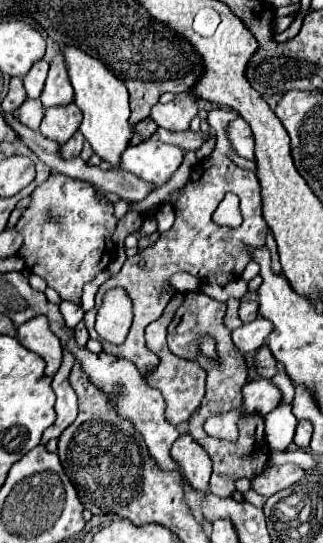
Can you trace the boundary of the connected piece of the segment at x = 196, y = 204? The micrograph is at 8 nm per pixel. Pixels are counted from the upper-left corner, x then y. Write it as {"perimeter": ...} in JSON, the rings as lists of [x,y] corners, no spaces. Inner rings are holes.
{"perimeter":[[[213,109],[209,111],[209,117],[207,117],[207,123],[211,125],[211,129],[215,131],[215,137],[217,137],[217,145],[213,149],[213,155],[209,155],[207,159],[199,161],[197,167],[193,169],[191,173],[191,179],[189,183],[185,185],[185,193],[179,197],[179,201],[175,203],[175,223],[173,227],[163,233],[159,237],[159,241],[151,247],[147,247],[147,269],[143,271],[139,267],[139,261],[141,261],[141,255],[133,255],[133,257],[127,257],[123,269],[119,271],[117,277],[111,277],[107,279],[99,291],[97,291],[95,297],[95,307],[85,313],[83,321],[87,325],[87,331],[93,339],[99,341],[99,335],[93,325],[95,325],[96,314],[101,306],[101,299],[103,295],[113,289],[113,287],[123,287],[131,299],[133,299],[133,325],[131,325],[131,331],[127,335],[127,341],[123,345],[109,345],[105,341],[101,341],[103,345],[103,351],[109,353],[109,355],[115,355],[115,357],[121,357],[121,359],[127,359],[131,363],[137,365],[137,369],[141,371],[141,375],[147,379],[155,367],[159,365],[159,357],[147,349],[145,345],[145,327],[155,321],[165,305],[177,295],[175,287],[169,285],[169,277],[179,273],[179,271],[185,271],[185,273],[191,273],[195,275],[197,279],[203,279],[203,283],[217,283],[217,285],[227,285],[235,279],[239,279],[241,271],[245,269],[245,265],[249,263],[249,255],[245,255],[245,247],[247,245],[253,245],[253,247],[261,247],[265,245],[265,231],[267,231],[267,223],[263,219],[263,203],[261,203],[261,187],[259,187],[259,179],[255,179],[255,173],[251,171],[245,171],[241,167],[237,167],[229,153],[233,153],[233,145],[227,137],[227,129],[229,129],[229,123],[235,121],[239,117],[237,111],[233,109]],[[233,191],[235,195],[239,195],[241,199],[241,213],[243,213],[243,223],[237,227],[237,229],[231,229],[231,227],[219,227],[213,223],[211,215],[213,211],[217,209],[217,205],[221,203],[221,199],[225,197],[225,193]]]}

